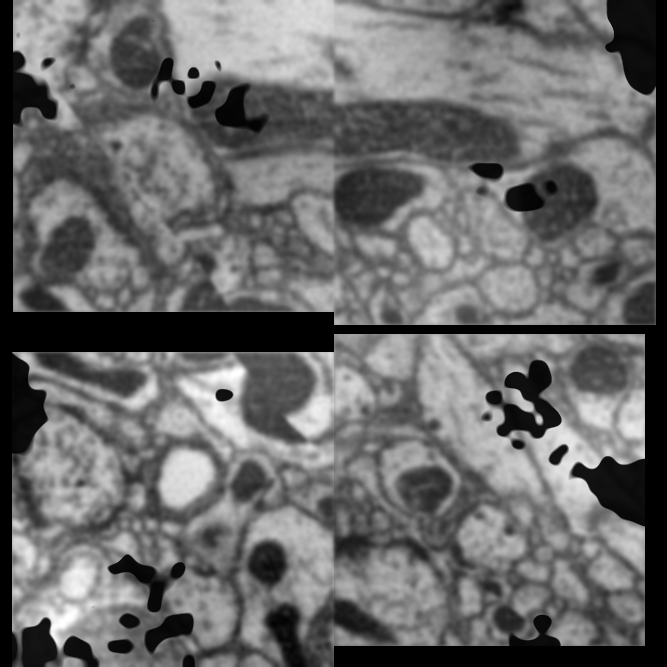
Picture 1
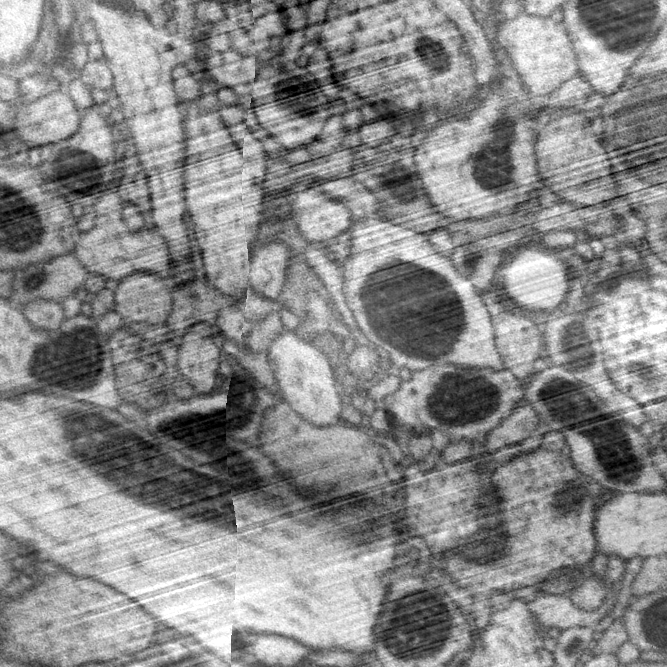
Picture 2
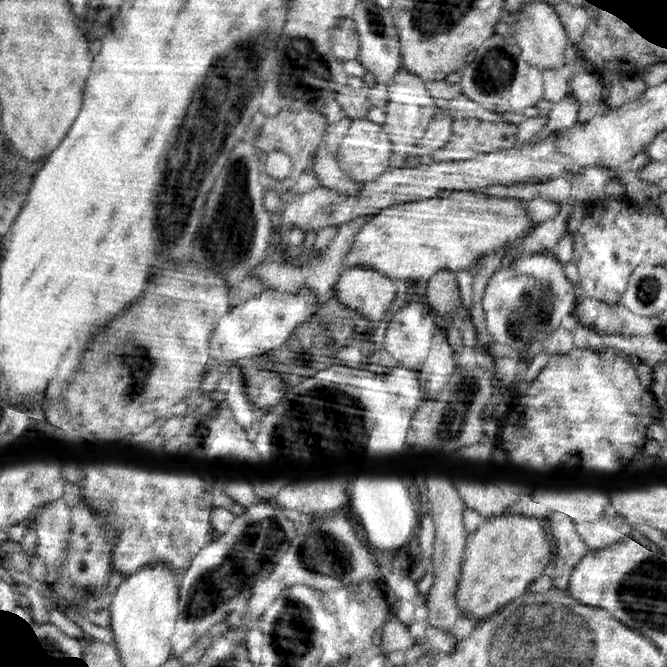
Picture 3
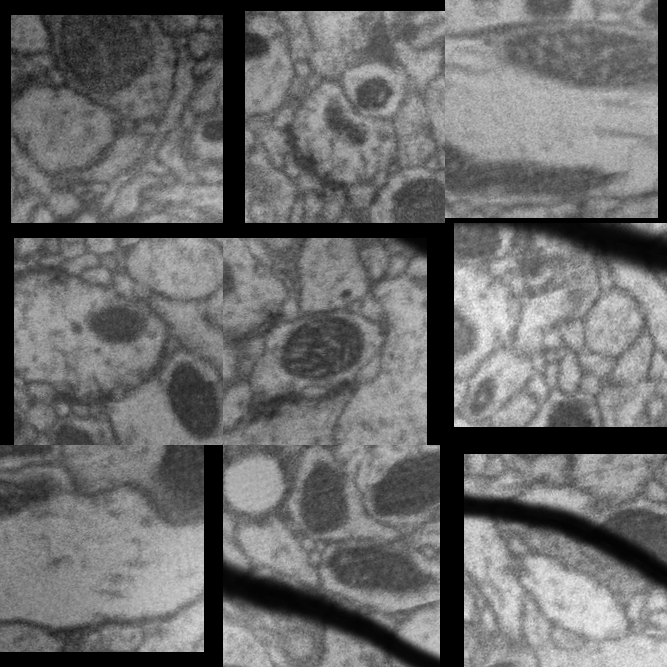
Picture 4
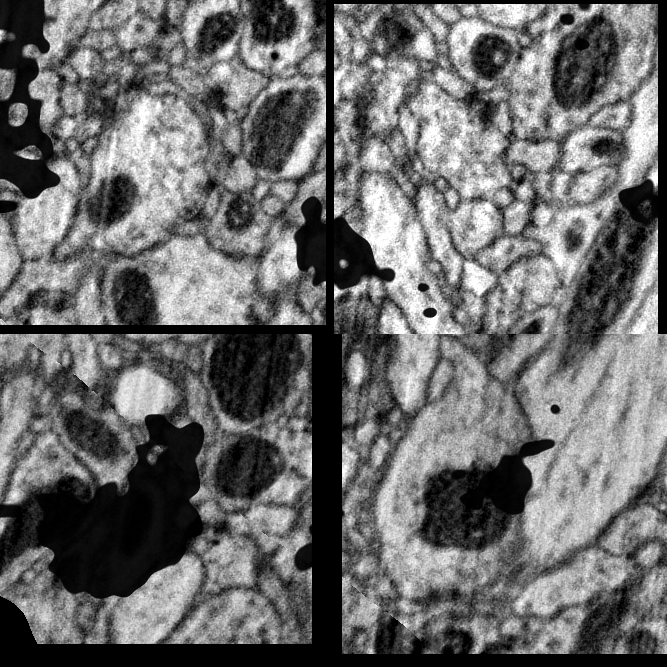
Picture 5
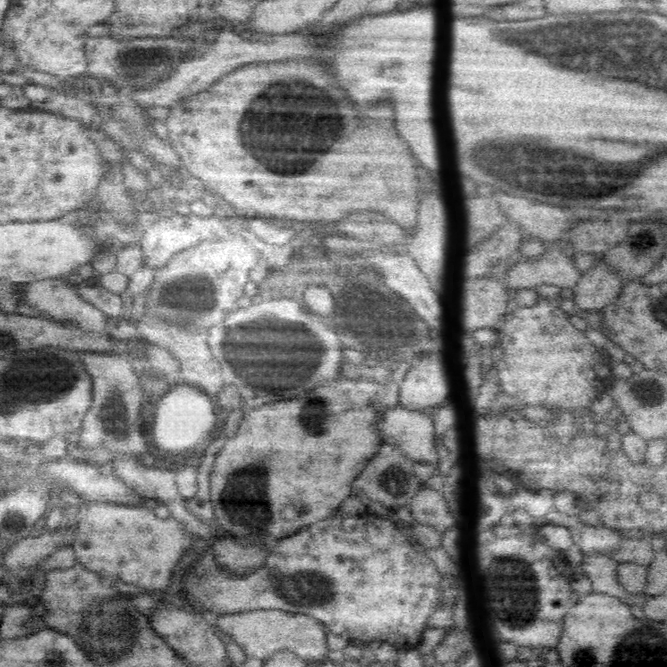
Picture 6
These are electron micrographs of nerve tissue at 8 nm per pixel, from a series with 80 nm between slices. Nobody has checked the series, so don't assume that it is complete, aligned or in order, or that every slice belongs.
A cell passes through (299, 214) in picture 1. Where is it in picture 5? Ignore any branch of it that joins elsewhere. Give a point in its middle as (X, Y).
(418, 355)

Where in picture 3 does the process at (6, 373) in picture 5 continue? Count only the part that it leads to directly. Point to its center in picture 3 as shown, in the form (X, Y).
(501, 562)

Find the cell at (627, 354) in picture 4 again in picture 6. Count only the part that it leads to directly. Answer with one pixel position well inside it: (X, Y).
(506, 240)

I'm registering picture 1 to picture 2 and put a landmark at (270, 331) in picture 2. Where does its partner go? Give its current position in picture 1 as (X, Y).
(361, 274)

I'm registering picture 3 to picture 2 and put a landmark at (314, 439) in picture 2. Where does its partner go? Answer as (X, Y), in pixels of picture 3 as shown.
(191, 337)

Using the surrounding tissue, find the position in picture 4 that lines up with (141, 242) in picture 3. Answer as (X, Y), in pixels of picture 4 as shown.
(84, 503)

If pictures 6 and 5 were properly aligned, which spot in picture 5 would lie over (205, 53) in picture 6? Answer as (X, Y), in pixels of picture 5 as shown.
(479, 620)

